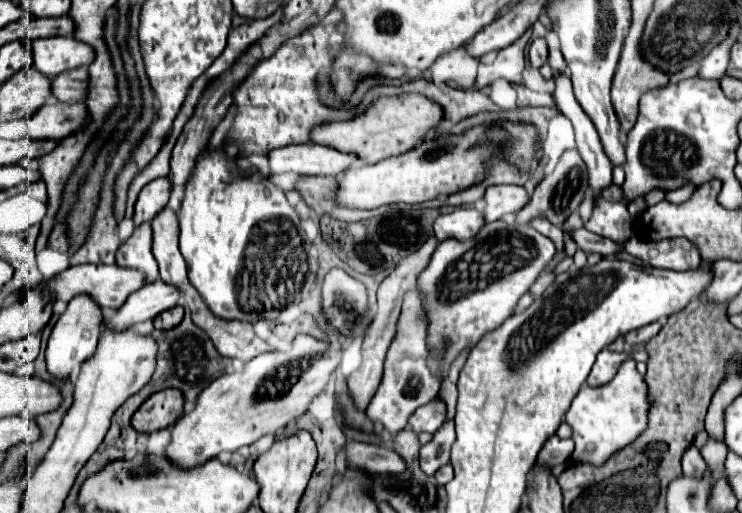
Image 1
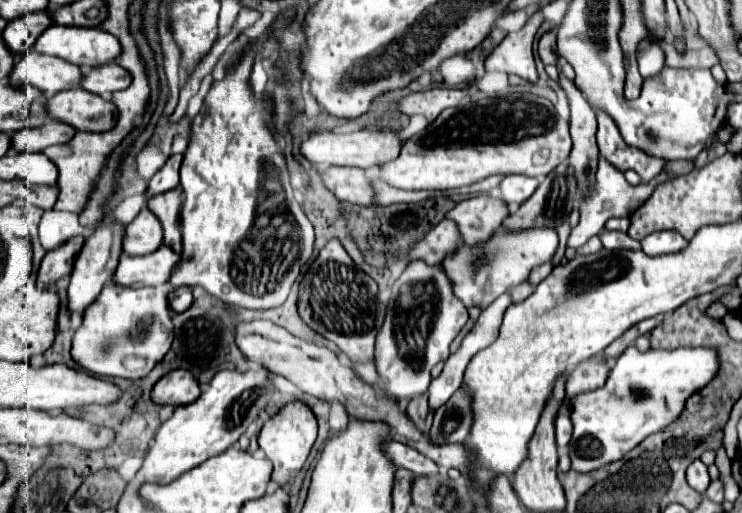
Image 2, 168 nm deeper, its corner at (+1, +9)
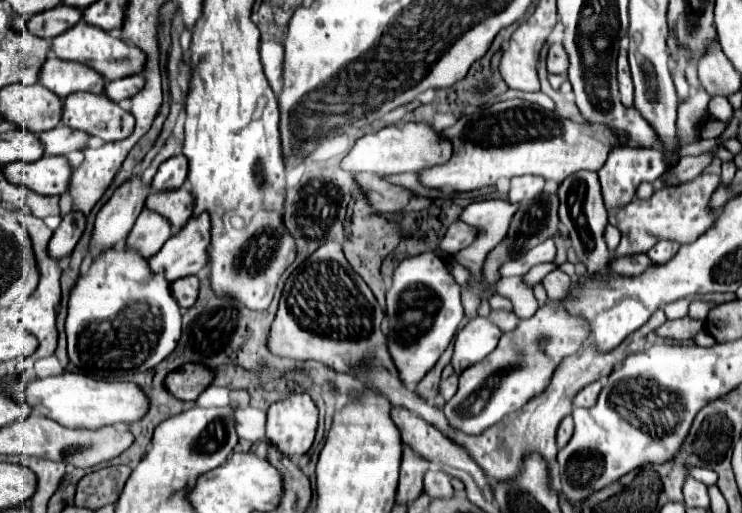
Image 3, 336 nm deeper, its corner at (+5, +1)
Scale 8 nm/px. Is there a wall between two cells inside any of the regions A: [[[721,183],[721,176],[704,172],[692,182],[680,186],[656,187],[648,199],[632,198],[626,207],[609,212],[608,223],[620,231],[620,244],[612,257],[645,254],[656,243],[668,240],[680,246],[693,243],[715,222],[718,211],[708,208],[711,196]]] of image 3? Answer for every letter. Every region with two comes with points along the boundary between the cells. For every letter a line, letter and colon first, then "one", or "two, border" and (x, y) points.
A: one

